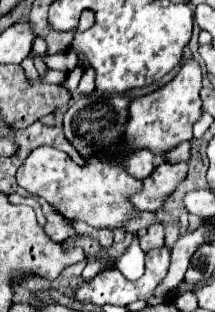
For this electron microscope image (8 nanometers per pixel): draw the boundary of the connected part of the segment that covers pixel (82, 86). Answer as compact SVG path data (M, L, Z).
M86 68L78 84L78 94L90 94L90 92L94 92L94 70Z

